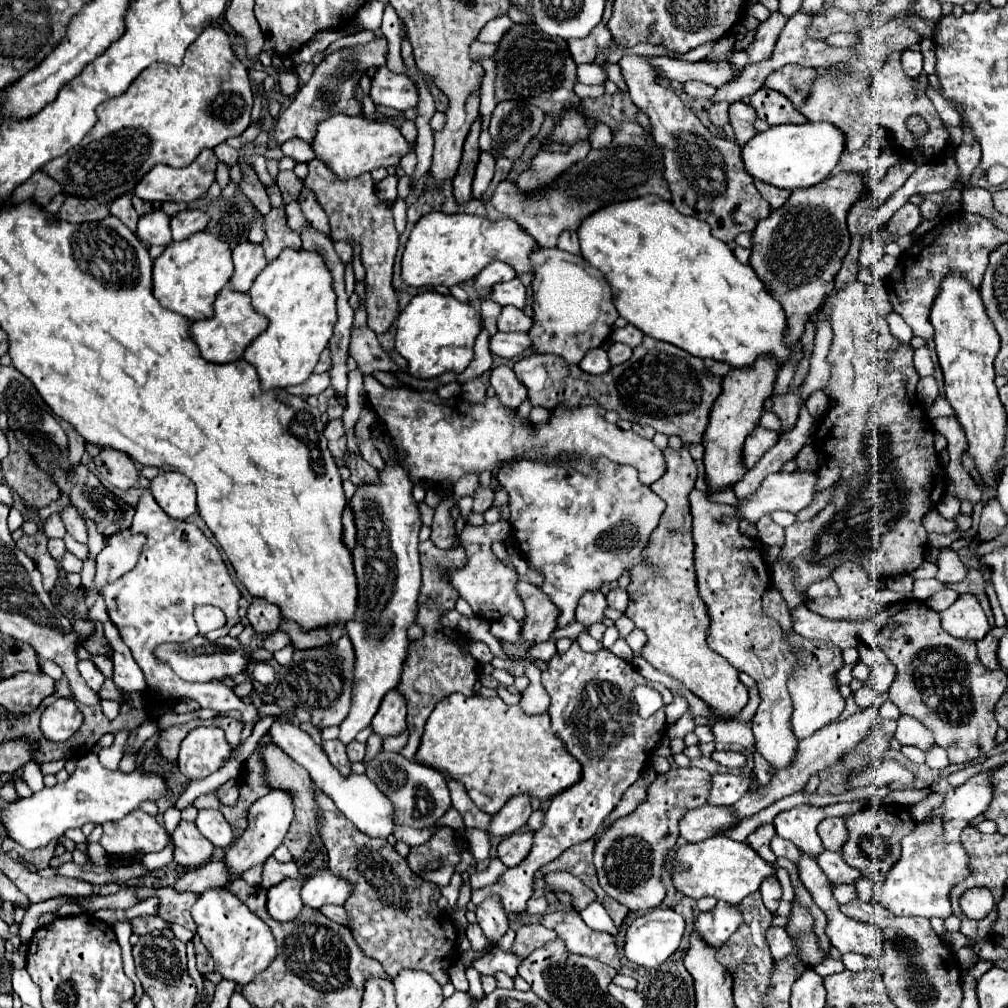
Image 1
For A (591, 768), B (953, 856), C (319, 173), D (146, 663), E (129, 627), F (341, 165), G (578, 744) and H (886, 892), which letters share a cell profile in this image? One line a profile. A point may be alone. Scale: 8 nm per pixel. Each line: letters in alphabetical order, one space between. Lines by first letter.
A G
B H
C
D E
F

